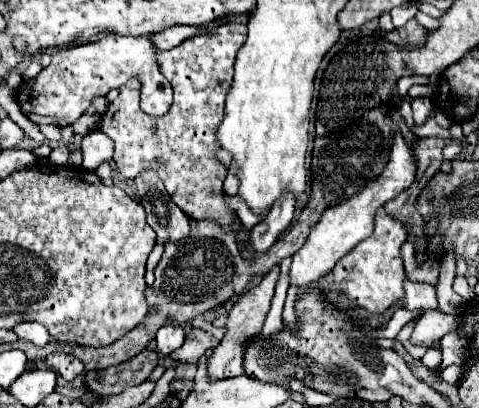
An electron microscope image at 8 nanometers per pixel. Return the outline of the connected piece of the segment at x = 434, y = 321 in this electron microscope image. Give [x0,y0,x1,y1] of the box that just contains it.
[411,310,461,348]

